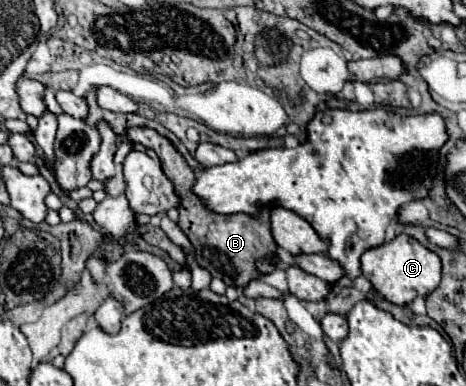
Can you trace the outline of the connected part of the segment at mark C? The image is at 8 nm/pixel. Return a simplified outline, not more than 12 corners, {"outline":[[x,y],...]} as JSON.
{"outline":[[407,234],[361,256],[393,304],[439,286],[441,260]]}

